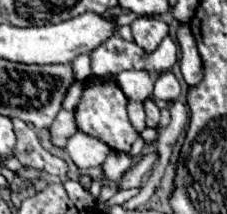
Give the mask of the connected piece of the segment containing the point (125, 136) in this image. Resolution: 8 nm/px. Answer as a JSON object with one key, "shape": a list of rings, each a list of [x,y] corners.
{"shape":[[[87,80],[85,82],[85,92],[81,96],[81,102],[75,110],[75,120],[79,130],[83,130],[89,136],[95,136],[99,140],[103,140],[109,148],[113,150],[123,150],[129,152],[135,138],[139,136],[137,130],[133,128],[133,124],[127,118],[127,98],[121,92],[121,88],[115,82],[101,82],[101,80]]]}

